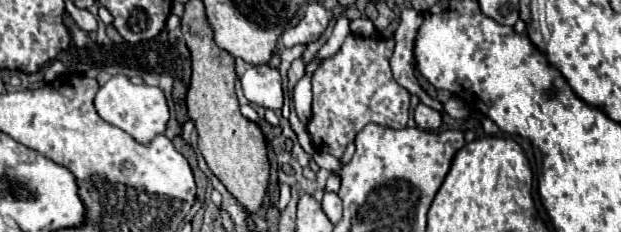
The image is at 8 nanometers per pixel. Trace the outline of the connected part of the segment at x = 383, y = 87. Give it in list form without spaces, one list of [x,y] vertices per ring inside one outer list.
[[[349,34],[341,50],[325,60],[313,74],[313,114],[307,124],[317,152],[341,158],[347,144],[367,124],[405,128],[409,118],[409,92],[401,88],[389,68],[395,42],[391,38],[363,38]]]

